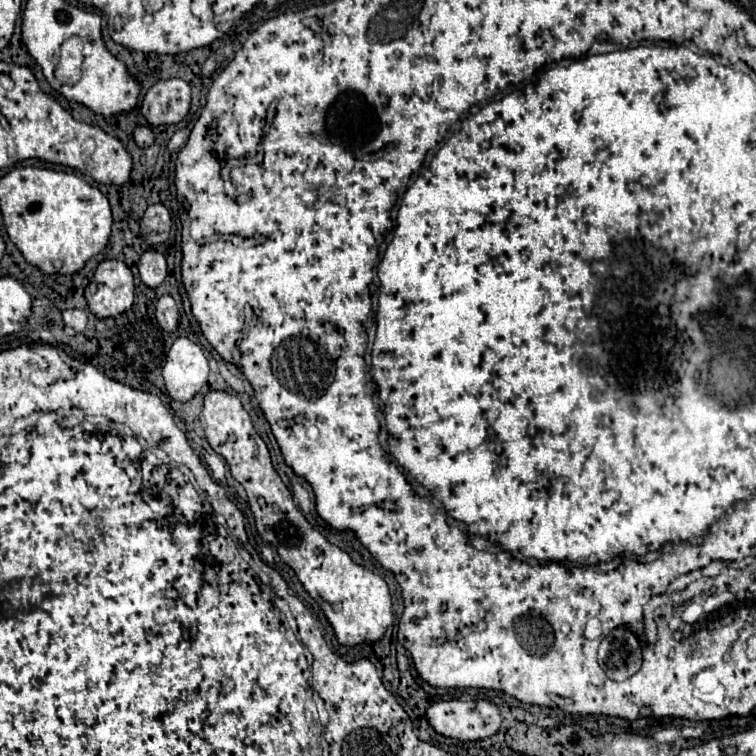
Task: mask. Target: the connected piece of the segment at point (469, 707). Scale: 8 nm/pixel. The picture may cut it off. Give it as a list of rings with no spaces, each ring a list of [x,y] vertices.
[[[442,700],[426,710],[426,718],[438,734],[456,740],[484,740],[500,728],[500,712],[486,700]]]

